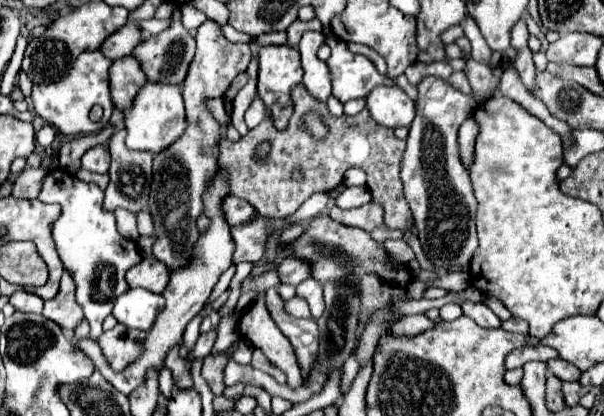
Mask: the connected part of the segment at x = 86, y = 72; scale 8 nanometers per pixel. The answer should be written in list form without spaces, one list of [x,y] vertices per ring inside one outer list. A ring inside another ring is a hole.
[[[100,49],[96,51],[88,51],[88,53],[82,53],[68,77],[64,77],[62,81],[58,83],[42,83],[42,85],[32,85],[32,103],[34,103],[34,109],[36,113],[50,125],[54,125],[58,131],[62,131],[64,135],[86,135],[86,133],[96,133],[100,131],[110,115],[112,115],[112,101],[110,101],[110,87],[108,87],[108,69],[110,69],[112,61],[106,59],[102,55]],[[94,105],[100,105],[104,109],[104,115],[98,123],[90,121],[88,113]]]

